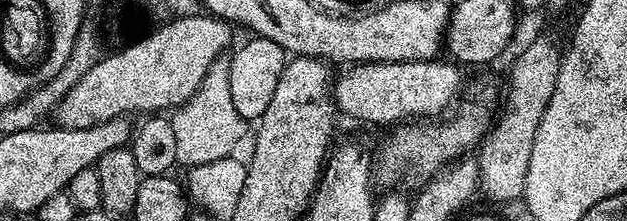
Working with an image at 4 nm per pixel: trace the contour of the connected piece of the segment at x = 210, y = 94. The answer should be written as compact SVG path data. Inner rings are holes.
M227 54L217 57L195 96L184 106L176 107L170 117L175 135L176 158L180 165L193 167L223 159L234 151L233 146L243 134L239 128L243 119L236 112L231 97L230 60L231 56Z

